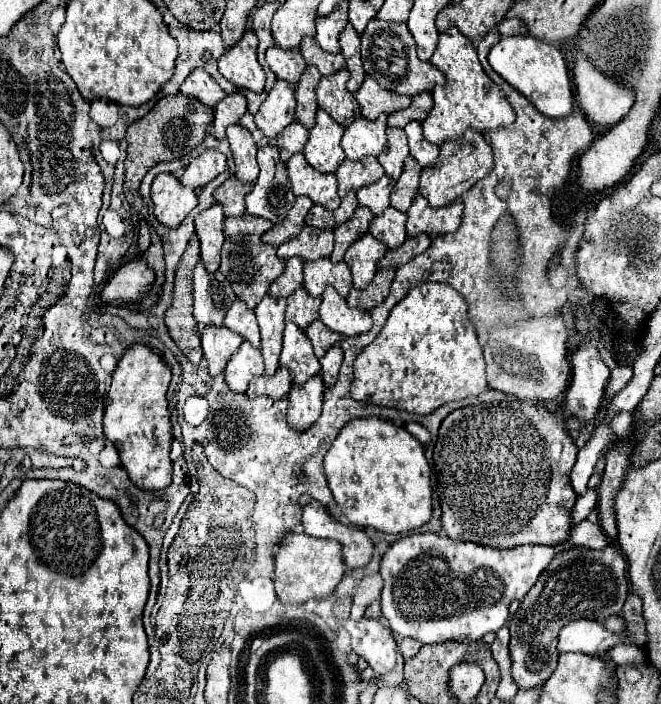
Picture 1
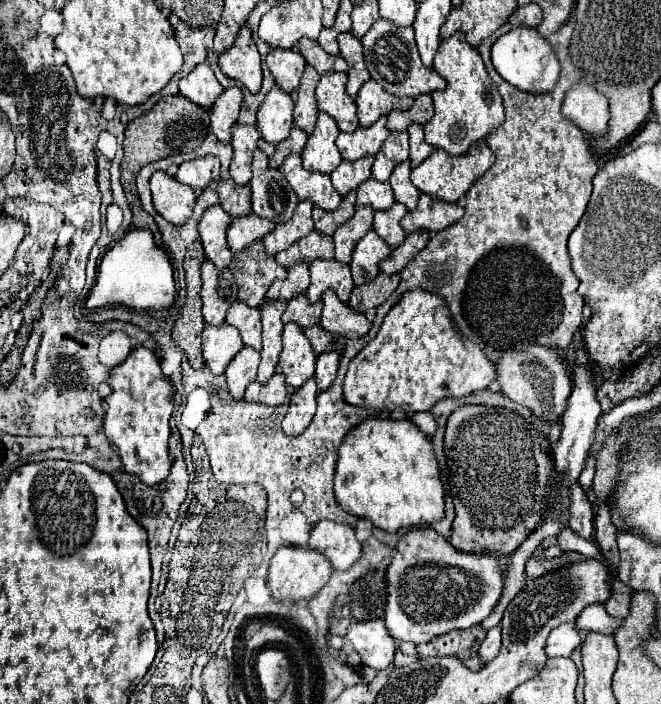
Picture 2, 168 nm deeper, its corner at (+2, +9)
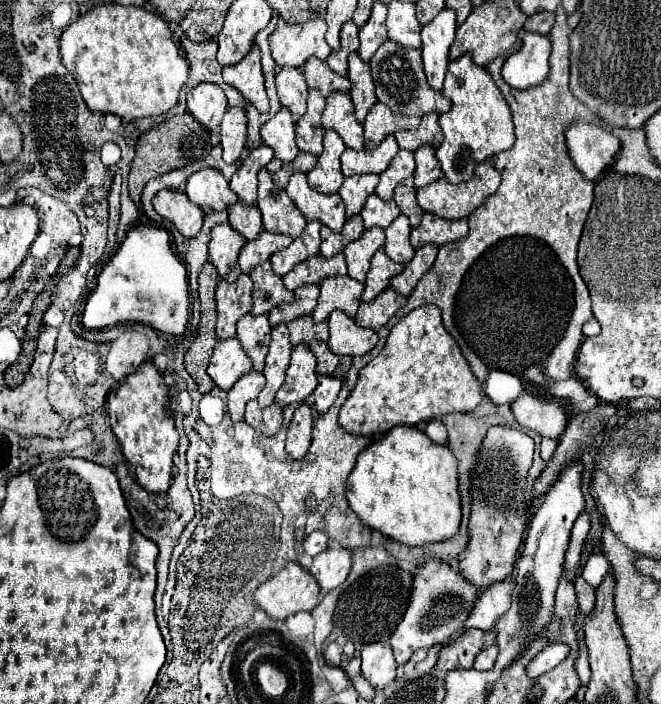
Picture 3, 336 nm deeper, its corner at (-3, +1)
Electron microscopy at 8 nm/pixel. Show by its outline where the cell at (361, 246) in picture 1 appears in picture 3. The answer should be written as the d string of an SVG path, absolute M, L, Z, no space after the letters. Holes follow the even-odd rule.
M377 250L375 256L371 258L371 268L367 272L365 290L363 290L361 300L371 302L377 294L381 294L389 286L389 280L397 276L401 270L403 270L403 264L393 262L383 250Z

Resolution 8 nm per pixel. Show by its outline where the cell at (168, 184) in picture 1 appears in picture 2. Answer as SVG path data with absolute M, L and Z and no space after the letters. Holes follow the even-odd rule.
M154 172L150 188L154 208L162 218L178 226L190 220L196 204L196 194L192 188L180 184L176 178L170 178L166 172Z

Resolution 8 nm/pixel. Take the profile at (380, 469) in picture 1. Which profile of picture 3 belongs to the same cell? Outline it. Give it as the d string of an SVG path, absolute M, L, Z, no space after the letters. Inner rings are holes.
M395 426L361 450L347 478L345 494L361 522L407 546L441 542L459 530L457 460L447 446L435 444L413 426Z

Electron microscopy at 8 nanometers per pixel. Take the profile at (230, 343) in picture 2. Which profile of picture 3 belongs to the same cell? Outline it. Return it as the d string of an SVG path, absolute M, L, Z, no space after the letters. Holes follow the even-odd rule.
M237 338L217 342L211 362L207 366L207 372L213 378L215 386L219 386L221 390L229 390L249 370L251 358L245 354Z

